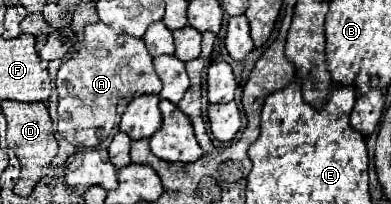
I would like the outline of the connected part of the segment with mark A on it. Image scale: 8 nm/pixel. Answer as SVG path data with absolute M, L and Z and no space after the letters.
M102 21L84 27L82 49L74 51L72 57L60 65L56 75L56 89L58 89L58 133L72 143L74 147L96 147L100 145L112 131L116 121L116 103L118 99L138 97L144 93L160 93L160 77L152 65L152 57L140 37L132 35L116 35L108 25Z

